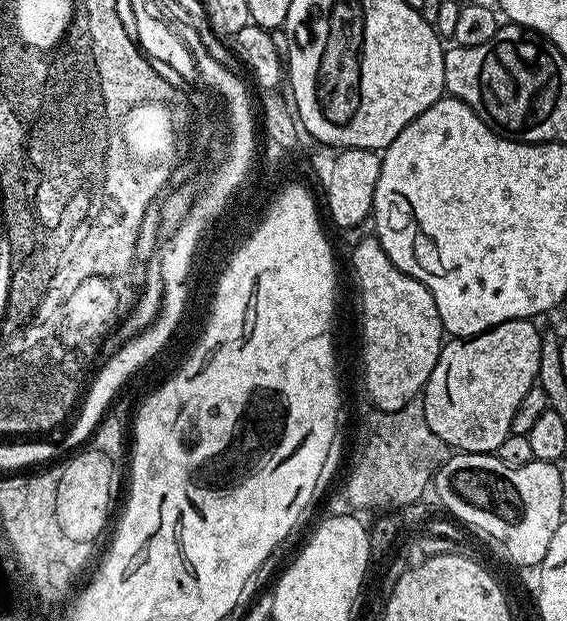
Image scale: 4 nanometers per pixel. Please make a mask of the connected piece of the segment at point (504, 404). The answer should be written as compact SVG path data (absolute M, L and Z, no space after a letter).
M512 319L478 335L450 338L442 346L439 361L435 361L435 369L431 369L431 377L425 383L423 398L425 400L427 425L431 429L431 433L435 433L435 437L439 437L445 442L446 448L456 449L461 453L495 453L499 449L499 445L503 445L505 438L511 434L511 417L515 417L515 409L519 409L519 401L523 401L527 389L531 389L537 383L537 370L539 369L543 335L542 332L537 332L535 324L536 322L533 319Z

